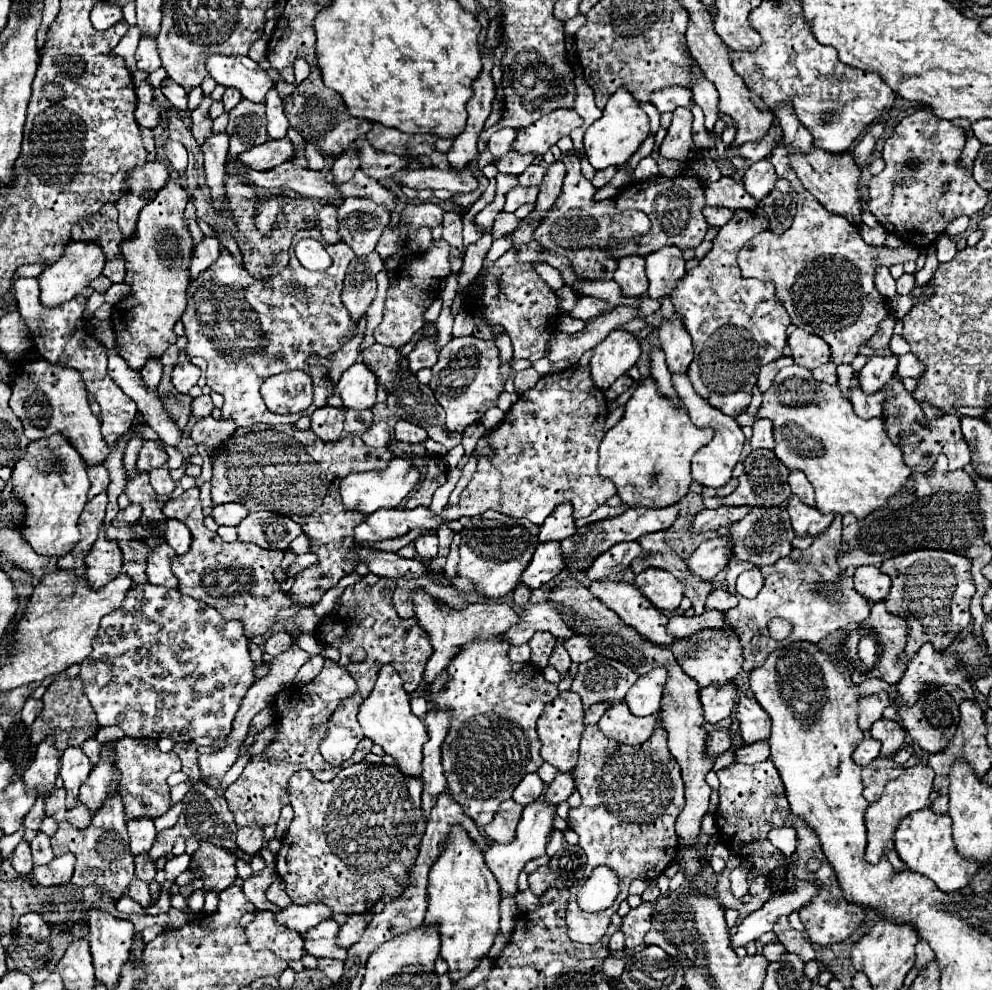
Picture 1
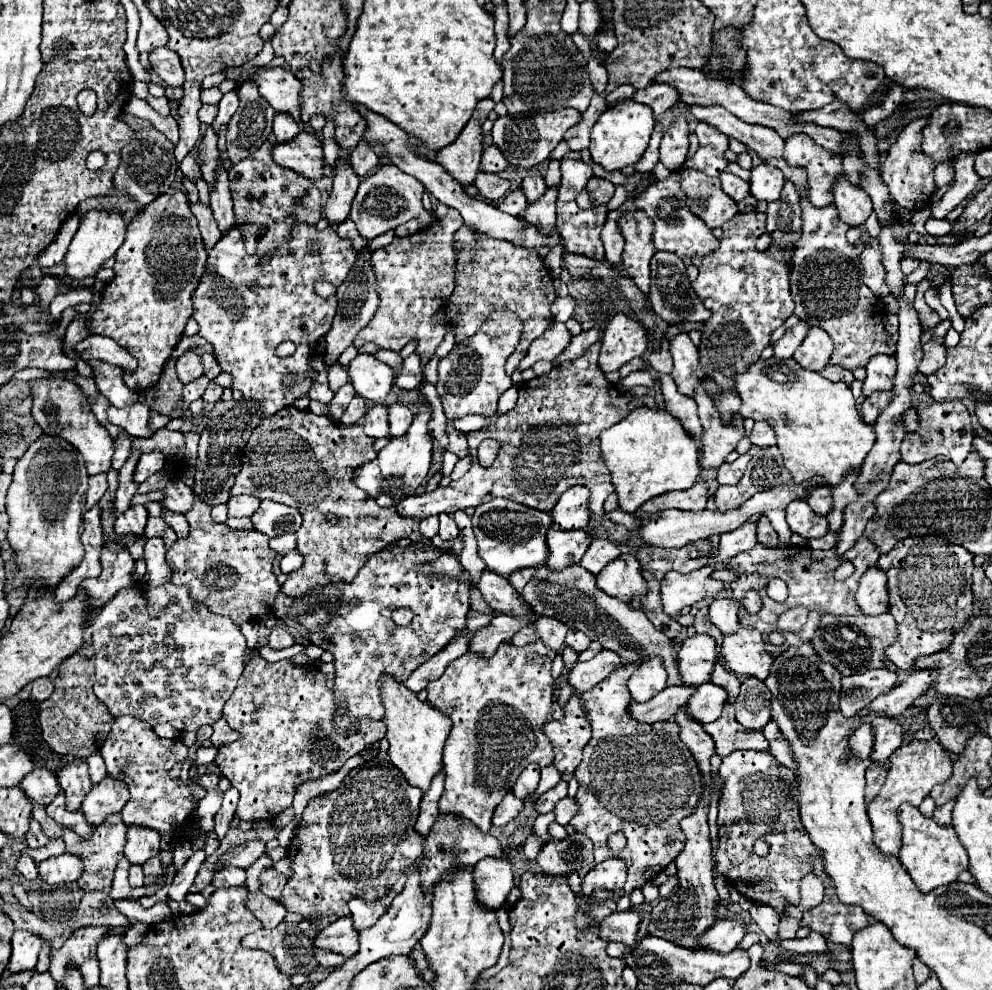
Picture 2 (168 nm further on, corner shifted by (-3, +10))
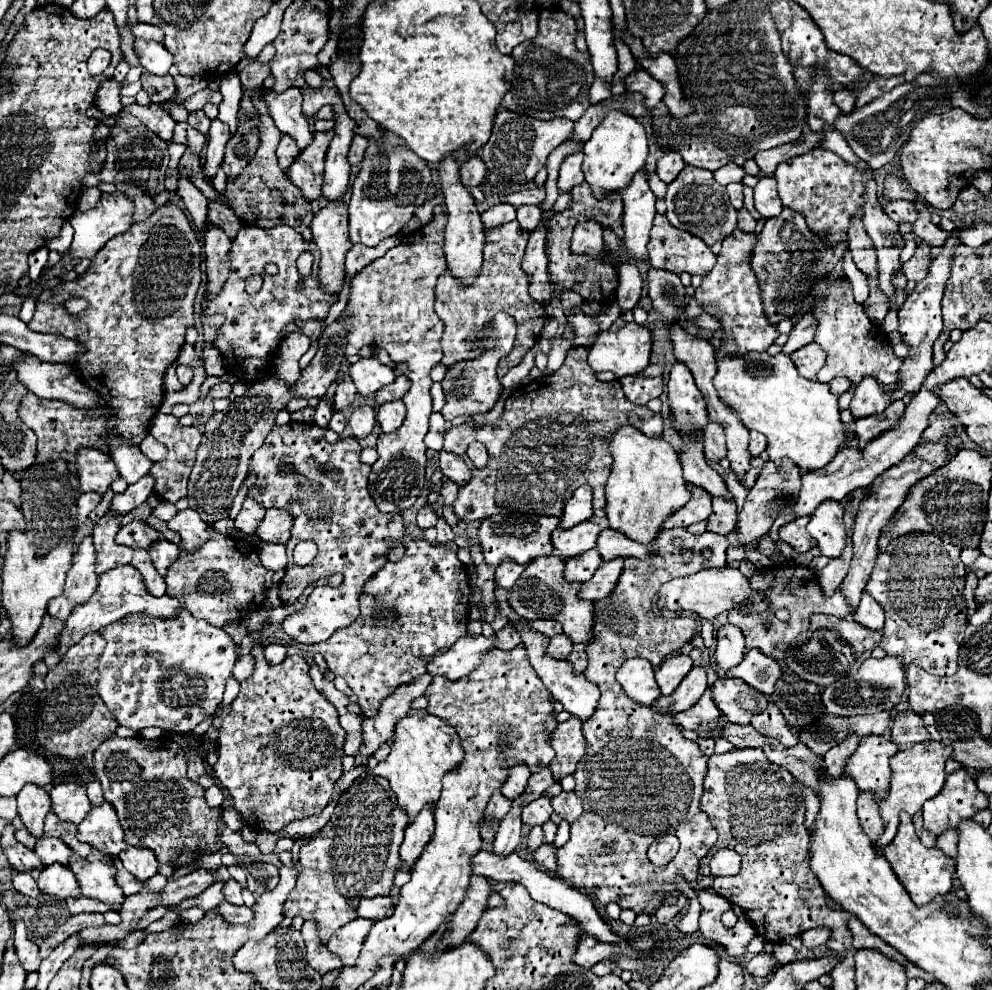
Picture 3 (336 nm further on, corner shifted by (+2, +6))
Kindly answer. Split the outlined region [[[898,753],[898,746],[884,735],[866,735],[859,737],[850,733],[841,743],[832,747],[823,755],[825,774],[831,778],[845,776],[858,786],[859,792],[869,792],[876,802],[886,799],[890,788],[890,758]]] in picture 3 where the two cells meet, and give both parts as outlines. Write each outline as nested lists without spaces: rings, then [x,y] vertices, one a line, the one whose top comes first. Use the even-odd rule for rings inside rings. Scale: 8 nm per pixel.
[[[850,733],[841,743],[838,743],[838,745],[828,750],[827,753],[823,755],[825,774],[831,778],[842,776],[846,760],[856,751],[860,741],[861,737],[855,733]]]
[[[866,735],[844,764],[842,776],[851,778],[859,792],[869,792],[876,802],[886,799],[890,788],[890,758],[898,746],[884,735]]]

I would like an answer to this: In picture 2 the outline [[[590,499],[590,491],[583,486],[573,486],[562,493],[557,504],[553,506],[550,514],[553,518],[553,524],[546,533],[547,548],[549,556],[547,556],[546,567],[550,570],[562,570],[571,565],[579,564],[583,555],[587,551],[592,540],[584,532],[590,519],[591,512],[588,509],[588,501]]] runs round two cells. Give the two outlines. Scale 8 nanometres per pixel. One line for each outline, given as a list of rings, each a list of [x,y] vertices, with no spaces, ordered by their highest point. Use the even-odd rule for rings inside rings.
[[[583,486],[567,489],[550,512],[553,518],[551,528],[562,531],[584,530],[591,519],[589,499],[590,491]]]
[[[549,528],[548,533],[546,533],[546,542],[549,551],[546,567],[550,570],[562,570],[571,565],[579,564],[589,545],[591,545],[592,540],[584,530],[562,531]]]

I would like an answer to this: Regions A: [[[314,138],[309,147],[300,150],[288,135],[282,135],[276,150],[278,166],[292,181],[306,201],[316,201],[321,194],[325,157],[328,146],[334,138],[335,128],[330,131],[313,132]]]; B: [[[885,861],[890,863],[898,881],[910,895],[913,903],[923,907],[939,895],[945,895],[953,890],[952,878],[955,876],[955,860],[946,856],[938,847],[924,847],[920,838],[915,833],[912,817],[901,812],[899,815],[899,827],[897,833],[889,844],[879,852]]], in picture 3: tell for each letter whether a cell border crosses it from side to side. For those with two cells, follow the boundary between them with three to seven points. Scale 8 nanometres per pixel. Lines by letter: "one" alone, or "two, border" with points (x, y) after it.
A: two, border (301, 150), (288, 166), (287, 172)
B: one

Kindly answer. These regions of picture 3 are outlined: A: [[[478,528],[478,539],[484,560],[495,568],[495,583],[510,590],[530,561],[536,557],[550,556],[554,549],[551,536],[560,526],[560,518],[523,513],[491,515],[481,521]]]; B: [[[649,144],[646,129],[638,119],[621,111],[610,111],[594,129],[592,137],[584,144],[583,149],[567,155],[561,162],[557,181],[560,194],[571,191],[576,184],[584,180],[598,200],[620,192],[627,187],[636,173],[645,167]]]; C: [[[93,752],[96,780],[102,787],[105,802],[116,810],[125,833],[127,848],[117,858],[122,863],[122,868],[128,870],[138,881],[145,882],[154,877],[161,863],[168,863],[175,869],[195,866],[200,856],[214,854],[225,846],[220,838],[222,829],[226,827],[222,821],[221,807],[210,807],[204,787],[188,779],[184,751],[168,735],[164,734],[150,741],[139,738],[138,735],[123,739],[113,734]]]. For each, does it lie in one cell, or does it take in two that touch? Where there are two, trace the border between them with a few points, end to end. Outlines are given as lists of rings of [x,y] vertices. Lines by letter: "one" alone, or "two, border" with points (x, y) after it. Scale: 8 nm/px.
A: two, border (524, 566), (513, 559), (504, 558), (494, 567)
B: two, border (582, 150), (581, 170), (585, 179)
C: two, border (127, 846), (133, 845), (148, 848), (155, 855), (159, 863)

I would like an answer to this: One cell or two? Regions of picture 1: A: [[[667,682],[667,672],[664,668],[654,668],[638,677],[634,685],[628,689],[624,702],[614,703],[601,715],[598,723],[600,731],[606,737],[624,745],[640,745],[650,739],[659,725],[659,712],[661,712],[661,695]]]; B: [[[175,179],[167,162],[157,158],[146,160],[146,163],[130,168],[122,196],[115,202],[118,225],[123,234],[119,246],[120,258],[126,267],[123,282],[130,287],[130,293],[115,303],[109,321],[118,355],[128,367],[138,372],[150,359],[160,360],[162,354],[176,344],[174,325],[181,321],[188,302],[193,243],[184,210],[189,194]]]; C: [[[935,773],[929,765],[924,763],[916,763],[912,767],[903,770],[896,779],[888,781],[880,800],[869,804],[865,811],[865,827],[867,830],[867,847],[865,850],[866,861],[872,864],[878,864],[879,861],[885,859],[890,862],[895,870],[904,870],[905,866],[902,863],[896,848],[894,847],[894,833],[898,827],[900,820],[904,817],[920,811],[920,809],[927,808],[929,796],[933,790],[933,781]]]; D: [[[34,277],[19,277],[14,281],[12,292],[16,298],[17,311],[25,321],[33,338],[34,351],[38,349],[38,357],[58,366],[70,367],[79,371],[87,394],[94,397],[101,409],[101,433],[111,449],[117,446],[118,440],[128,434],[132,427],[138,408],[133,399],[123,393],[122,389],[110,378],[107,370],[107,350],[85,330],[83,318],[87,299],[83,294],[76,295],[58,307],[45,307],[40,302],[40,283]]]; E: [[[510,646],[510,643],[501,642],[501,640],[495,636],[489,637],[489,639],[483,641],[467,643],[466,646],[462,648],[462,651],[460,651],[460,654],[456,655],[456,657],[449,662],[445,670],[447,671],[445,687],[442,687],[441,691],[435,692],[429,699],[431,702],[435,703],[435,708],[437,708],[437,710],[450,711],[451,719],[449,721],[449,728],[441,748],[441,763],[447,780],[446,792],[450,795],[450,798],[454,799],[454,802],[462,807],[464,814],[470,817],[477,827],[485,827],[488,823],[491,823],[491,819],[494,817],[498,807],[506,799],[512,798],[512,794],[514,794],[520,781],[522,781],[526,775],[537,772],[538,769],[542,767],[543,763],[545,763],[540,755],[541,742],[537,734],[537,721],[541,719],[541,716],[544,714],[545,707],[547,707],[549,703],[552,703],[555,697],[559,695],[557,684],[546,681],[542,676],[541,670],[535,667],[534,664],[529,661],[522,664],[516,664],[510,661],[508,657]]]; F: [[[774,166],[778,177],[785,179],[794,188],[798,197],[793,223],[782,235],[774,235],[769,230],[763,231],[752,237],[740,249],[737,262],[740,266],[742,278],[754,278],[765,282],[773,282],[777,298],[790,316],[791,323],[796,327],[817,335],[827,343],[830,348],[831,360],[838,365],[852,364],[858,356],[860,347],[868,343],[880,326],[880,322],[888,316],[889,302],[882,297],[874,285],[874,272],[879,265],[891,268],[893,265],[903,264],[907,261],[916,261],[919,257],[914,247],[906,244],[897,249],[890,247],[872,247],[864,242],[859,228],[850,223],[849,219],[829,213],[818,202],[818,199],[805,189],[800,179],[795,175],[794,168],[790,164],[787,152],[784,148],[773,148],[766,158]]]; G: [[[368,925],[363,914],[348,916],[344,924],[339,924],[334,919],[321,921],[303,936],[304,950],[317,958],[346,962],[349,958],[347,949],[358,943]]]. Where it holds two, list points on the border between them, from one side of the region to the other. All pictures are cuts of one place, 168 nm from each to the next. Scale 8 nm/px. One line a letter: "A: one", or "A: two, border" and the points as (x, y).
A: two, border (624, 701), (627, 707), (636, 715), (645, 716), (657, 713)
B: two, border (172, 175), (139, 211), (133, 233), (123, 240)
C: one
D: one
E: one
F: one
G: two, border (341, 924), (336, 935), (336, 943), (346, 949)

